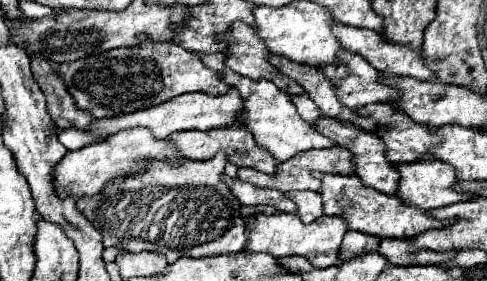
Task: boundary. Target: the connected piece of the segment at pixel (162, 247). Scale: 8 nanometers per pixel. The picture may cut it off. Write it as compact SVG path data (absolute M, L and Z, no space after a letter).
M216 154L202 162L184 160L180 164L154 160L148 162L146 172L116 178L100 194L78 198L78 210L100 230L104 248L150 250L164 254L170 264L184 256L192 258L194 248L202 248L200 256L242 252L248 238L240 216L240 202L222 182L224 164L226 154Z

